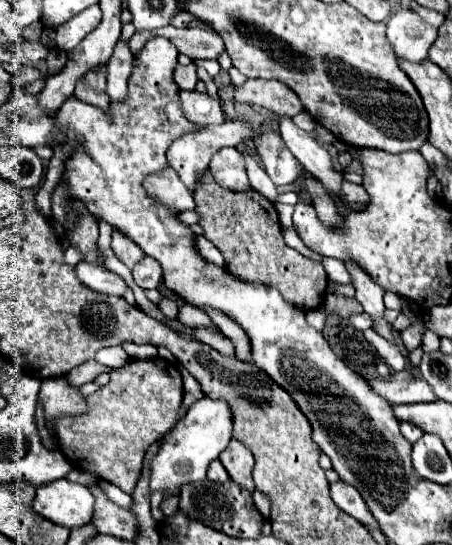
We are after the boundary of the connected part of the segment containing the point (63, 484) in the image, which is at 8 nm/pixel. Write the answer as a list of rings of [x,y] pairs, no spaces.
[[[53,480],[37,488],[33,510],[51,522],[69,528],[81,528],[89,524],[95,498],[87,486],[69,480]]]

